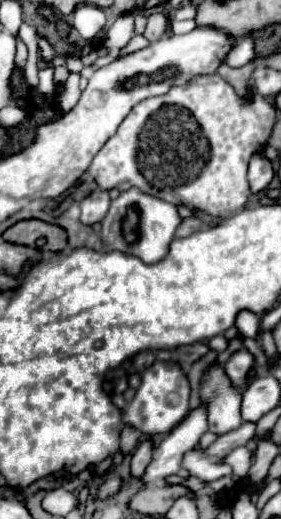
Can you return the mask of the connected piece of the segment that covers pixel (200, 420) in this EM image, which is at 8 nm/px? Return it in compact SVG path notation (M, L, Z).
M206 406L192 410L154 450L154 458L146 468L142 480L152 484L158 478L178 474L182 458L188 450L194 450L200 442L200 436L208 430L208 412Z

